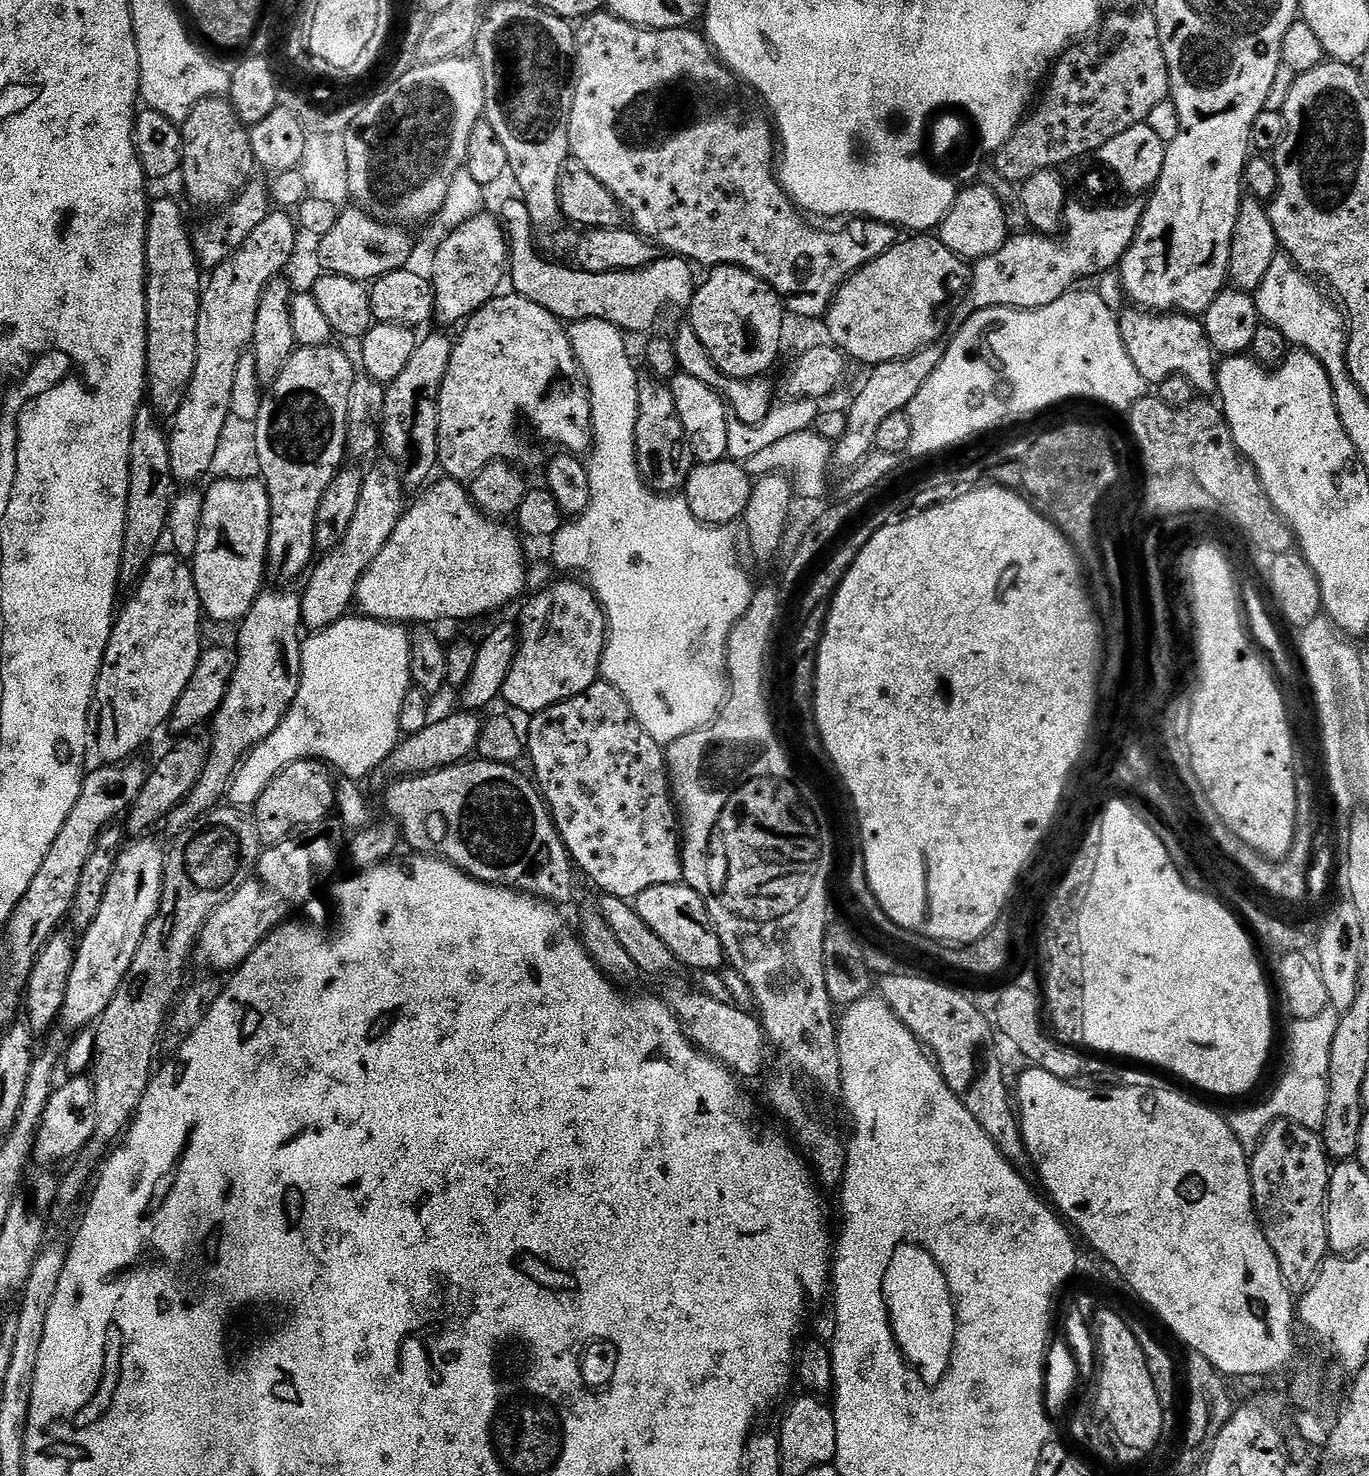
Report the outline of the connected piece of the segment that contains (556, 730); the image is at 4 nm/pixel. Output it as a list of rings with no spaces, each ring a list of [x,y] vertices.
[[[591,684],[581,696],[548,709],[545,724],[544,719],[540,714],[531,717],[526,748],[528,744],[536,766],[535,783],[573,865],[581,873],[584,871],[605,897],[627,902],[652,887],[681,883],[684,878],[682,845],[665,796],[660,752],[652,746],[652,737],[632,715],[632,707],[621,692],[613,684]]]

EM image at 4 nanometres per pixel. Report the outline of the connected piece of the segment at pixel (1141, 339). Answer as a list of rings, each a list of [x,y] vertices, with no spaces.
[[[1132,311],[1136,312],[1121,317],[1120,333],[1140,376],[1152,378],[1152,386],[1158,386],[1173,376],[1183,376],[1197,393],[1204,396],[1217,393],[1214,348],[1199,319],[1183,314]]]

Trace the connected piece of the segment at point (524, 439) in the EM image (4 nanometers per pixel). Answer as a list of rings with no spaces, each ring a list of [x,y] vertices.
[[[527,295],[499,296],[489,299],[475,313],[464,337],[455,341],[448,372],[440,384],[438,460],[448,471],[445,473],[457,482],[475,478],[483,468],[497,462],[528,464],[536,444],[553,444],[556,450],[568,454],[584,454],[594,440],[590,393],[576,362],[569,329]]]

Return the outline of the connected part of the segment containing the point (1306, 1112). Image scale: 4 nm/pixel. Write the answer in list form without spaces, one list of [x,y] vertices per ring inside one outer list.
[[[1329,1006],[1313,1019],[1289,1023],[1284,1044],[1285,1067],[1272,1097],[1264,1104],[1229,1115],[1229,1126],[1241,1146],[1248,1150],[1258,1146],[1269,1127],[1277,1121],[1289,1121],[1308,1128],[1312,1133],[1319,1133],[1323,1129],[1328,1109],[1329,1054],[1341,1017],[1341,1009]]]

